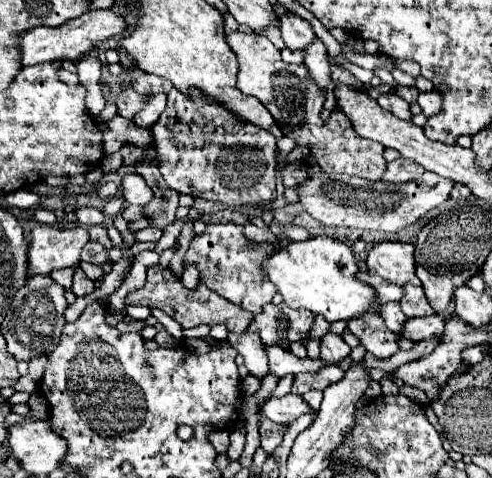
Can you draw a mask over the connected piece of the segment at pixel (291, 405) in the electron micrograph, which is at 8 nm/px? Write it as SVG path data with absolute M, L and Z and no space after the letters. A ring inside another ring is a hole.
M285 394L283 398L267 398L263 406L263 416L281 426L291 426L303 414L315 414L315 410L299 394Z

